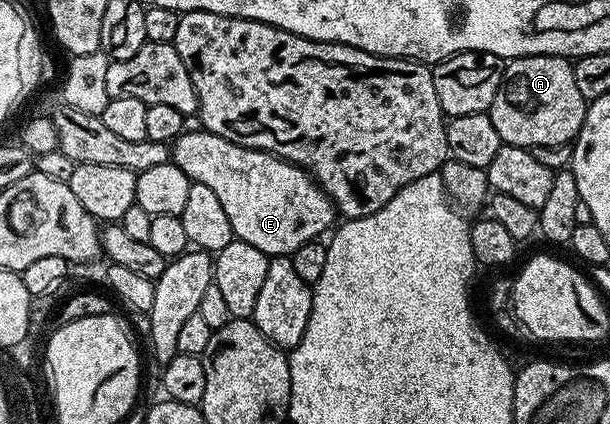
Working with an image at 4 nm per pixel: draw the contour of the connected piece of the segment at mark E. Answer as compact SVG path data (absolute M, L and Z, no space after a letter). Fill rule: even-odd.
M203 129L195 130L185 130L184 134L179 135L171 144L171 162L176 163L178 169L182 169L182 173L186 173L186 177L193 183L206 185L206 189L211 189L217 195L218 202L226 212L226 218L230 220L230 229L235 238L246 241L246 245L254 245L254 249L262 249L262 253L269 257L290 257L300 246L312 240L319 240L323 231L327 232L337 222L338 212L331 199L307 171L278 158L277 155L243 147L226 137L218 137Z

